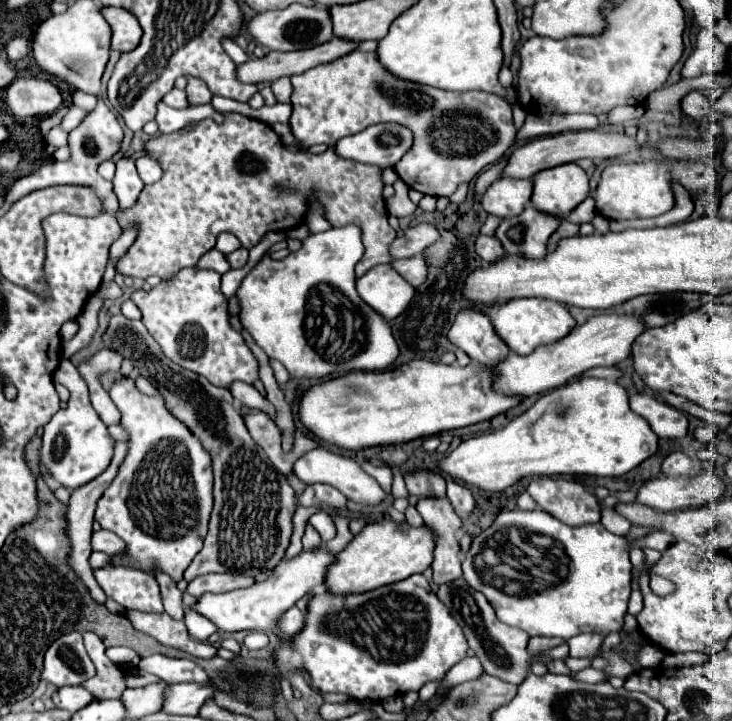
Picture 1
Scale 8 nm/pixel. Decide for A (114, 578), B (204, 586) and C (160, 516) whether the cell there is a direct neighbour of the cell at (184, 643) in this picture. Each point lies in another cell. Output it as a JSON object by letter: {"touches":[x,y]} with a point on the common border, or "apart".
{"A":{"touches":[143,610]},"B":"apart","C":"apart"}

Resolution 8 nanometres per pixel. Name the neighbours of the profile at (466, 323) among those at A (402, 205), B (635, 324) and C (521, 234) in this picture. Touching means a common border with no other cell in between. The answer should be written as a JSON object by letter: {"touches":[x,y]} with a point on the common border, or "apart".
{"A":"apart","B":{"touches":[502,361]},"C":"apart"}

